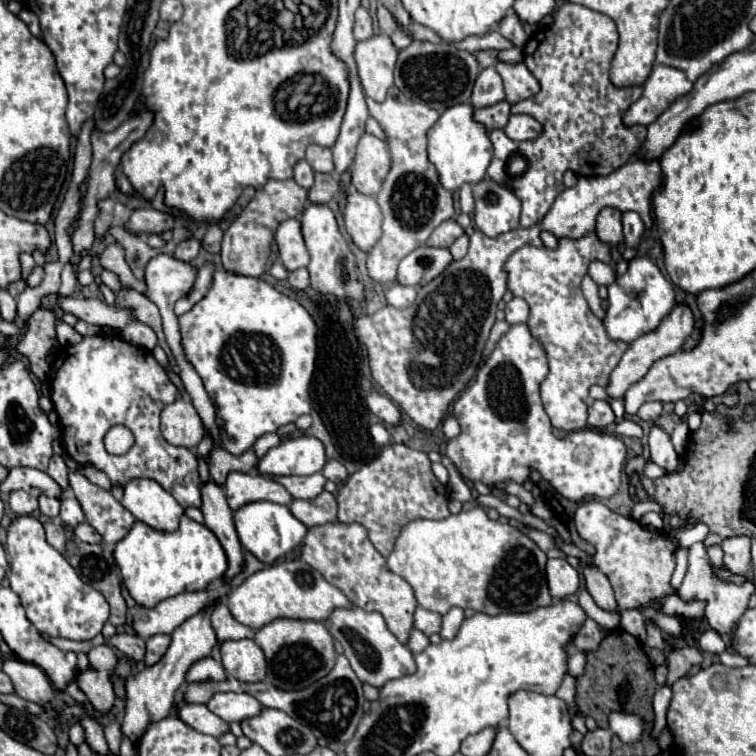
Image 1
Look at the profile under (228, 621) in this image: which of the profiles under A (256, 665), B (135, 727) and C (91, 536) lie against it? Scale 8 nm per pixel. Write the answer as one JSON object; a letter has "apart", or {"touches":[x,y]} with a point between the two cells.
{"A":{"touches":[236,639]},"B":{"touches":[212,627]},"C":"apart"}

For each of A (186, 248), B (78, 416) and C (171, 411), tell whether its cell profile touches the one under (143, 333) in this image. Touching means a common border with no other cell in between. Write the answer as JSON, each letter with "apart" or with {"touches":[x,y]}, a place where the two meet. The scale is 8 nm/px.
{"A":"apart","B":{"touches":[132,343]},"C":"apart"}

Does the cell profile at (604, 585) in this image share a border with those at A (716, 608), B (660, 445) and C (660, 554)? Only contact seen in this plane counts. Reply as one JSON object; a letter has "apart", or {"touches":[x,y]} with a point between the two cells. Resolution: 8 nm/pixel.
{"A":"apart","B":"apart","C":{"touches":[609,583]}}

